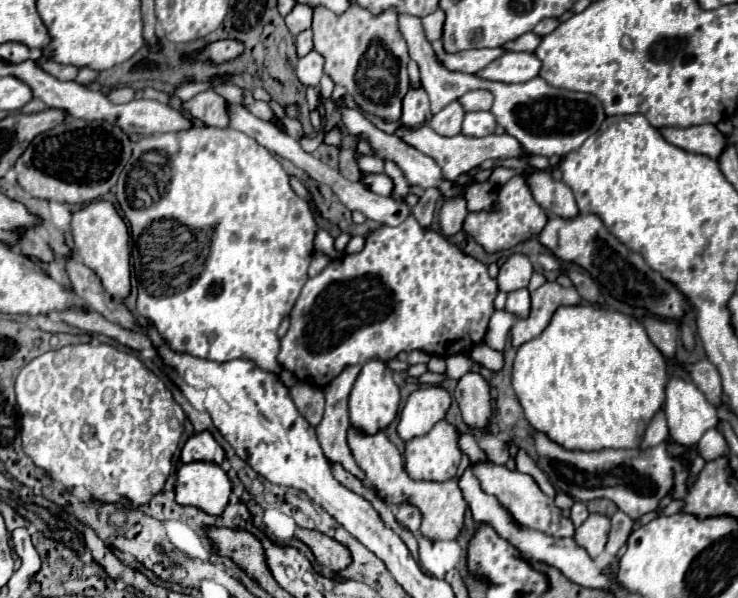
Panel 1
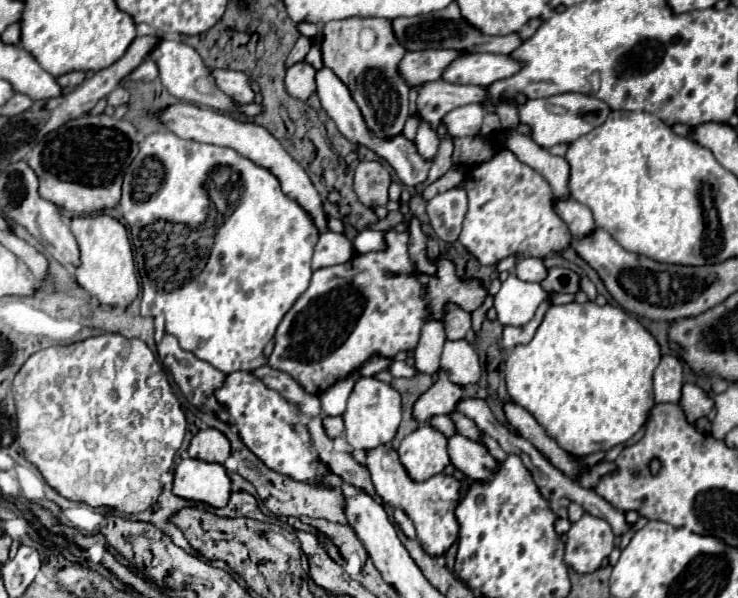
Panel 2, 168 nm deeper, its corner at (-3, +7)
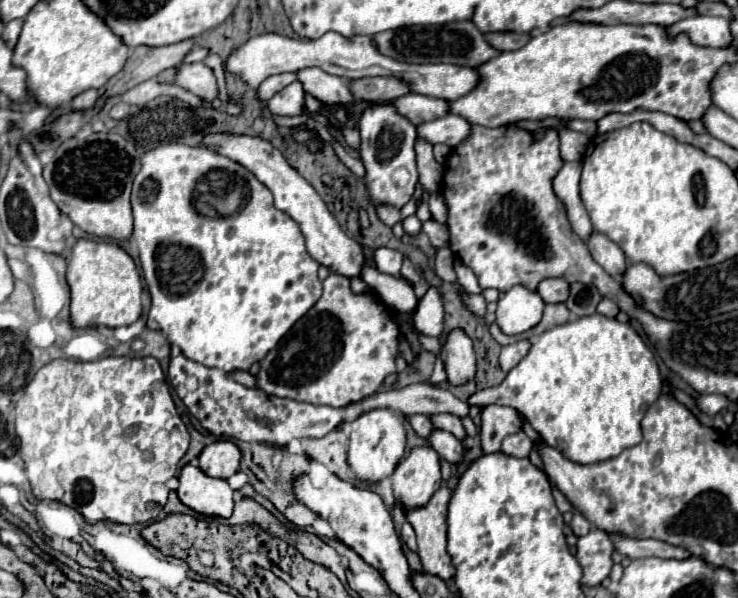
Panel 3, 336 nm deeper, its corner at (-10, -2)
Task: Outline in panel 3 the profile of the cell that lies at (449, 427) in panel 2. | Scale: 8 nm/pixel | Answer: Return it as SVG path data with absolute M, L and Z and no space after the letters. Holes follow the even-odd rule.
M406 415L406 419L420 437L428 437L428 433L434 431L434 425L426 415Z

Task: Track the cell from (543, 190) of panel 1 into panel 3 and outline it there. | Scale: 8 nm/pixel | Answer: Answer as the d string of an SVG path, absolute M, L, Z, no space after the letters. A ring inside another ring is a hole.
M592 233L592 237L588 239L588 249L594 257L594 261L612 277L622 277L622 271L626 271L626 255L622 253L622 249L610 241L606 235L600 233Z

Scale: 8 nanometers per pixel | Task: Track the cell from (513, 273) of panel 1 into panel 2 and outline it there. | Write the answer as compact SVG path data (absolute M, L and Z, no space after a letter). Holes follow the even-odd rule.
M521 258L515 264L515 276L525 282L541 282L547 276L547 268L541 258Z

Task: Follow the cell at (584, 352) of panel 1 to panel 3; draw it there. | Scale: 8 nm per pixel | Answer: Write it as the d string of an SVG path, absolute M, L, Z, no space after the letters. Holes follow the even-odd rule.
M590 315L544 331L538 341L530 345L528 355L506 375L498 387L474 393L468 403L478 407L494 403L516 409L530 421L530 425L550 447L562 451L566 459L586 465L612 459L624 449L642 441L640 421L650 403L660 397L660 389L662 377L658 363L640 335L626 323L608 319L604 315Z

